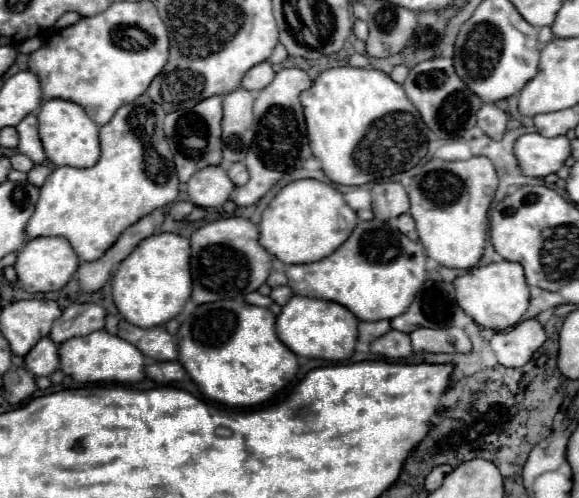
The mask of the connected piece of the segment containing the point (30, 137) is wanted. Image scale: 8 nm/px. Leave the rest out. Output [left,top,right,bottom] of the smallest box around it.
[17,114,47,164]

